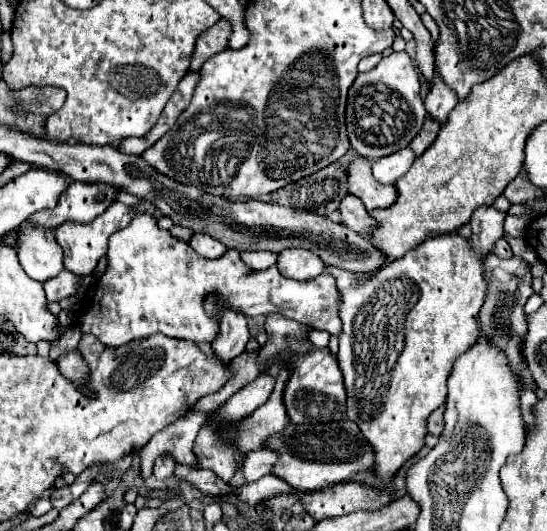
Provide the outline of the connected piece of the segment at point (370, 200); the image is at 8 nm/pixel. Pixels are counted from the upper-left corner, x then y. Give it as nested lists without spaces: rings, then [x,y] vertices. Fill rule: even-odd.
[[[359,158],[349,166],[347,182],[349,182],[349,194],[359,196],[369,212],[377,208],[389,208],[397,202],[397,188],[377,184],[371,176],[371,164],[367,160]]]

